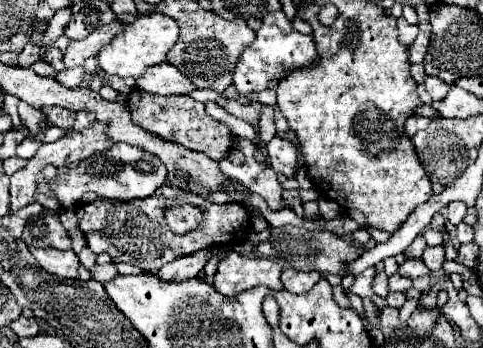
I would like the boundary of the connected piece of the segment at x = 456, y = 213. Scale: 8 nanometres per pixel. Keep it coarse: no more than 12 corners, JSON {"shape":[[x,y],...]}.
{"shape":[[462,202],[448,204],[448,222],[458,226],[466,216]]}

